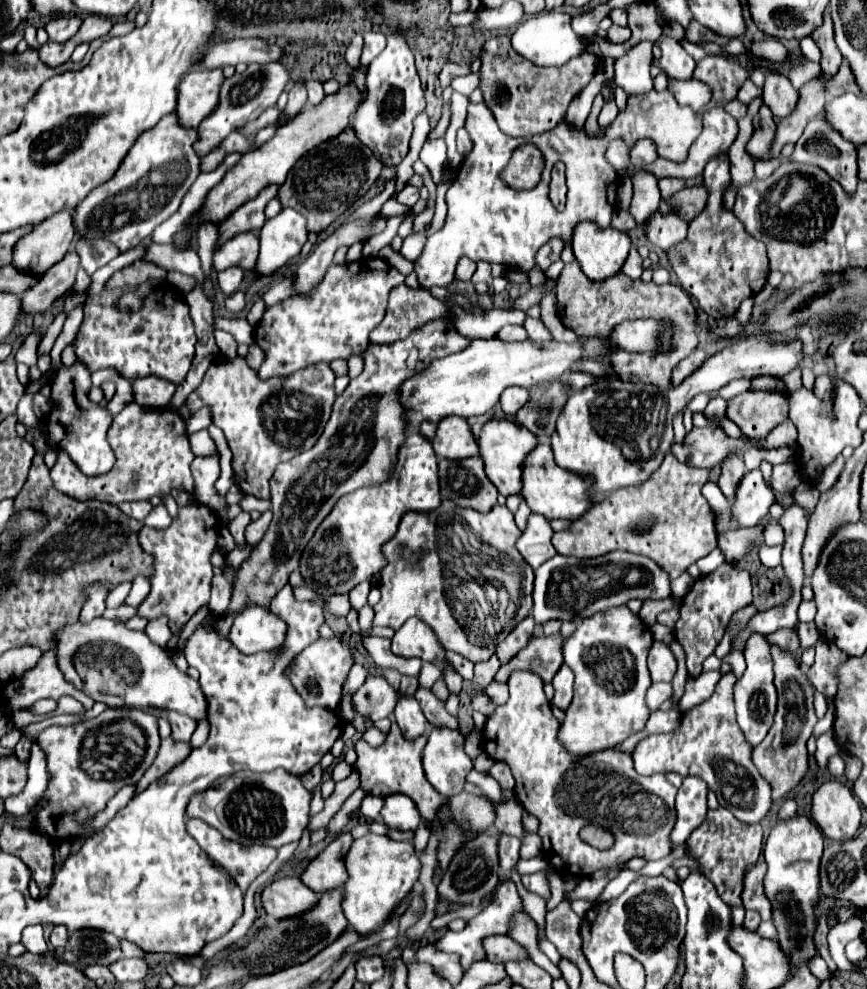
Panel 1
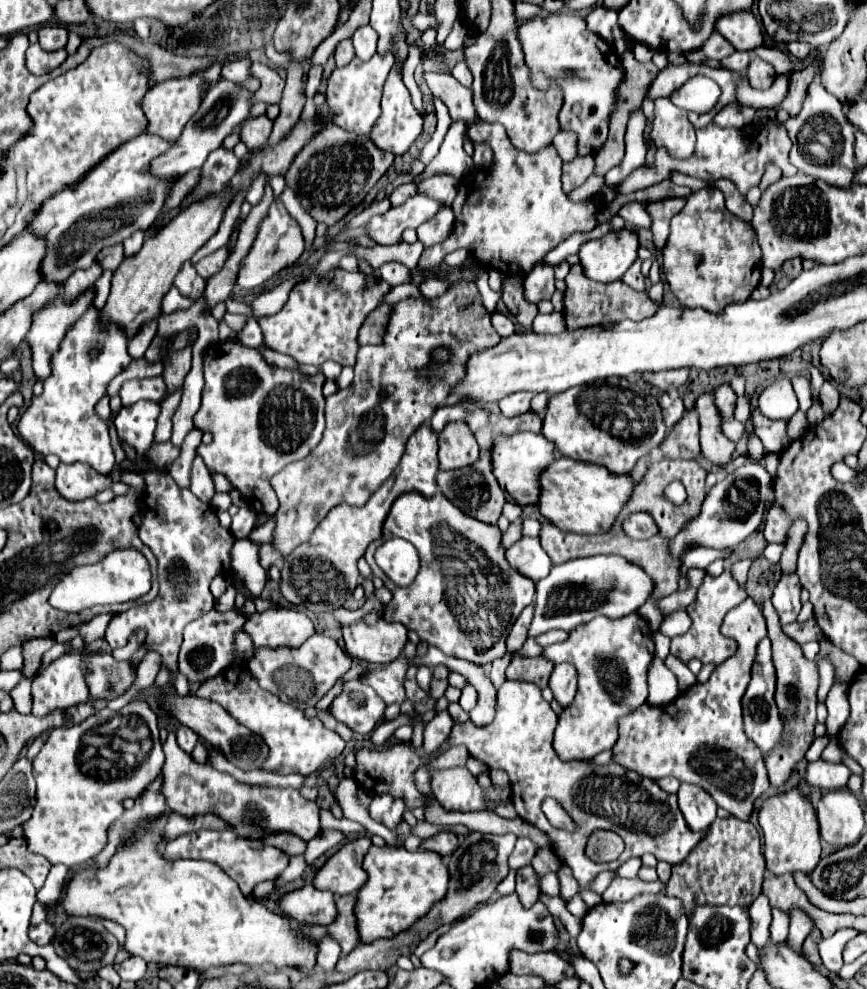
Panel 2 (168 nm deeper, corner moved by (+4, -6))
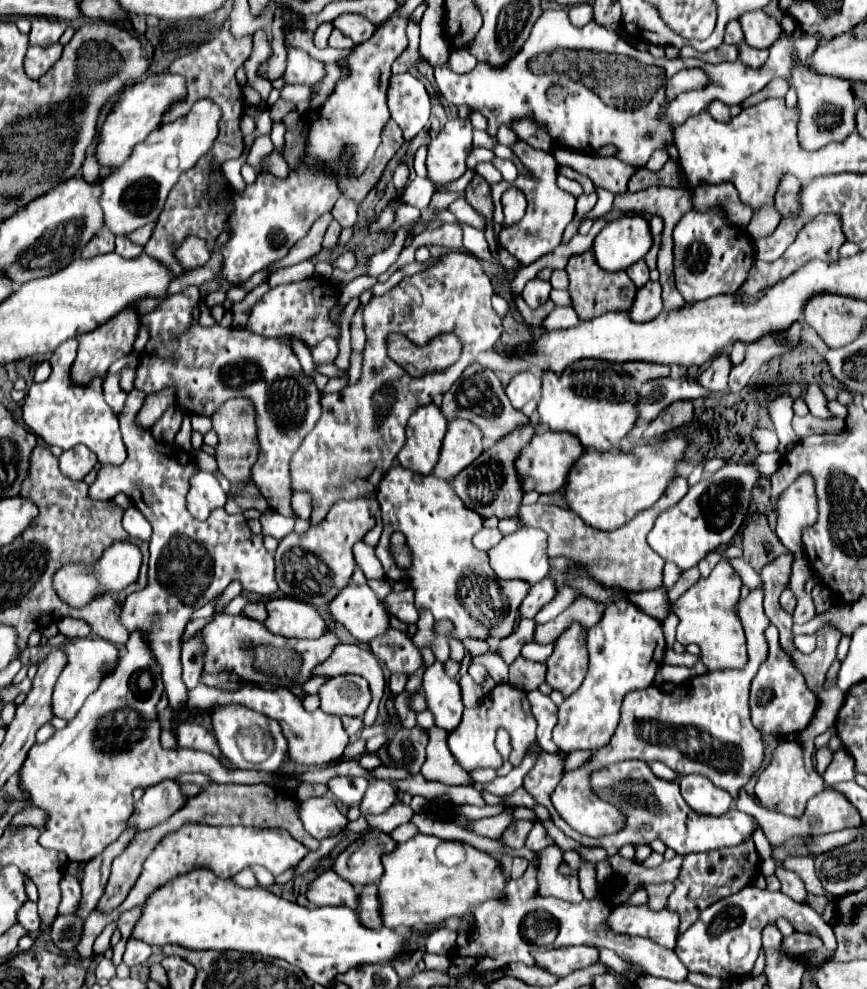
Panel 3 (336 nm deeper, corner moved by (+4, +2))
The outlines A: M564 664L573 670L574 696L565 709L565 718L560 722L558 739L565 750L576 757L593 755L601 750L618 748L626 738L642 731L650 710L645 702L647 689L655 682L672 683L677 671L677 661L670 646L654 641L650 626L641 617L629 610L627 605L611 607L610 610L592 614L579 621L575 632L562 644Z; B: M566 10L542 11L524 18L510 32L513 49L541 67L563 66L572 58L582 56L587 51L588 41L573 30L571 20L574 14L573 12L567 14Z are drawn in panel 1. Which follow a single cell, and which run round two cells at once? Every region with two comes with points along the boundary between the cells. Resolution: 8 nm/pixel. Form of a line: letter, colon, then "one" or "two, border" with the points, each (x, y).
A: two, border (654, 641), (648, 649), (646, 658), (647, 669), (652, 682)
B: one

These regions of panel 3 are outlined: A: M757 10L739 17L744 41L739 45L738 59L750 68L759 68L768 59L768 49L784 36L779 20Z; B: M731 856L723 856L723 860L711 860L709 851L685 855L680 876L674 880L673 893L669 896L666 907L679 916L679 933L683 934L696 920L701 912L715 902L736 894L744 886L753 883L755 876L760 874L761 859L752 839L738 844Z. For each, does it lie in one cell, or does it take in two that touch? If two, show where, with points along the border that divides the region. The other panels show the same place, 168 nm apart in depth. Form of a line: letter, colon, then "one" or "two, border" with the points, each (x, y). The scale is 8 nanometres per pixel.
A: two, border (743, 41), (755, 47), (767, 50)
B: one

